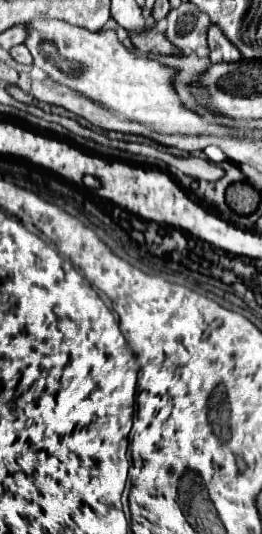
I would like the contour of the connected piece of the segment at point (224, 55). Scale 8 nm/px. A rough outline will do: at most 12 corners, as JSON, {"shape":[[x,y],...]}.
{"shape":[[214,25],[208,31],[212,63],[234,63],[242,59]]}

